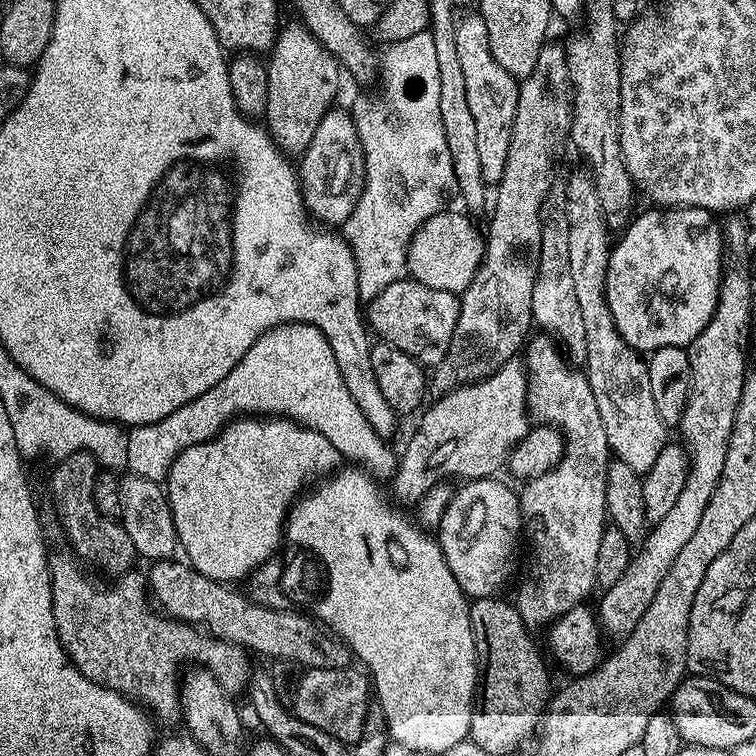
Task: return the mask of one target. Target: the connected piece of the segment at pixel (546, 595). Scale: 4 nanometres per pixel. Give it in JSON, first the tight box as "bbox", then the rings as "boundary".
{"bbox":[514,335,610,630],"boundary":[[[536,335],[522,352],[528,373],[528,415],[533,421],[557,428],[564,437],[564,456],[558,466],[527,481],[518,492],[522,532],[526,540],[528,536],[528,573],[514,603],[522,622],[532,630],[551,625],[574,606],[585,603],[597,587],[594,565],[606,527],[604,499],[610,459],[606,426],[602,426],[587,375],[568,363],[551,336]]]}

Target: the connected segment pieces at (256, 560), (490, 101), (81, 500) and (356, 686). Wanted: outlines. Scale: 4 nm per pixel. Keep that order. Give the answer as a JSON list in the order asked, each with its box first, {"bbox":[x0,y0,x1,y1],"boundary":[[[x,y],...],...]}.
[{"bbox":[166,418,342,582],"boundary":[[[233,418],[224,425],[224,428],[214,439],[182,450],[182,454],[178,454],[175,462],[168,468],[166,491],[168,493],[168,505],[172,511],[174,526],[176,527],[176,538],[182,552],[188,555],[185,556],[187,563],[191,564],[192,567],[198,569],[202,575],[211,580],[236,582],[232,580],[241,579],[240,581],[243,581],[245,578],[251,576],[260,565],[269,563],[273,559],[272,551],[279,546],[280,540],[282,544],[282,537],[286,532],[288,510],[292,507],[297,497],[301,495],[305,485],[327,477],[329,474],[337,471],[341,467],[341,464],[342,457],[340,452],[334,450],[329,440],[322,438],[322,434],[318,434],[313,428],[303,428],[294,420],[285,420],[283,418]]]},{"bbox":[456,14,520,186],"boundary":[[[479,14],[461,15],[456,25],[458,58],[462,61],[462,74],[466,81],[466,99],[475,123],[479,165],[482,178],[488,186],[495,185],[506,170],[506,154],[510,154],[510,130],[514,126],[514,110],[518,110],[520,84],[502,66],[498,66],[494,54],[490,54],[490,38],[486,34],[486,22]]]},{"bbox":[48,452,138,578],"boundary":[[[75,452],[53,468],[56,469],[48,480],[48,492],[52,495],[51,507],[56,513],[56,519],[64,529],[67,547],[85,565],[105,577],[115,578],[124,572],[133,571],[135,564],[132,563],[137,563],[138,557],[134,542],[130,542],[130,534],[126,534],[123,524],[102,515],[98,506],[94,506],[94,478],[98,471],[96,459],[90,452]]]},{"bbox":[291,667,370,746],"boundary":[[[359,667],[309,668],[300,677],[291,707],[298,719],[353,746],[362,738],[370,705],[370,680]]]}]

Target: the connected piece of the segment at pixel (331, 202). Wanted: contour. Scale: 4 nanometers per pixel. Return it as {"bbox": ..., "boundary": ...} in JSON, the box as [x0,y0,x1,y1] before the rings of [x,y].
{"bbox":[298,106,364,226],"boundary":[[[333,106],[322,118],[308,148],[299,157],[298,175],[309,217],[324,226],[343,226],[364,189],[364,151],[351,111]]]}

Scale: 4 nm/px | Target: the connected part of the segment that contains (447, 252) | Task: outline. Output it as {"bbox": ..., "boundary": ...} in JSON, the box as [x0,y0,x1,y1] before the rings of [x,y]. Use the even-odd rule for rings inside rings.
{"bbox":[408,210,485,293],"boundary":[[[441,210],[433,212],[421,224],[408,243],[408,267],[411,279],[430,286],[430,290],[461,293],[470,286],[480,263],[484,261],[485,237],[472,225],[471,215]]]}

